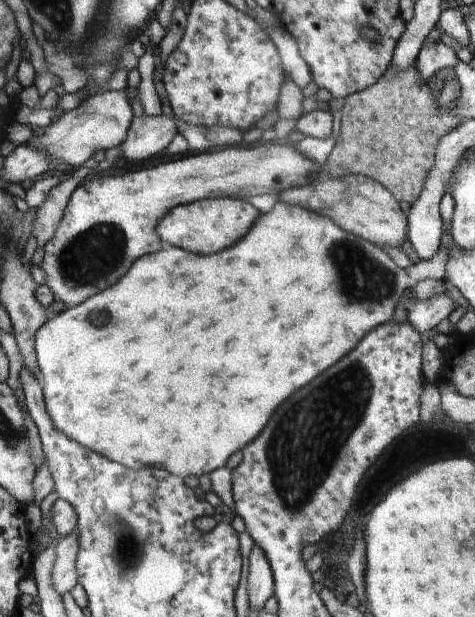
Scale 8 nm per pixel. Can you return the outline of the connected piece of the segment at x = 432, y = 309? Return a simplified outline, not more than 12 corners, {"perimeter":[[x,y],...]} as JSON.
{"perimeter":[[446,290],[409,304],[408,321],[429,333],[457,309]]}

